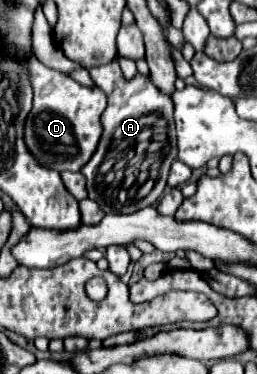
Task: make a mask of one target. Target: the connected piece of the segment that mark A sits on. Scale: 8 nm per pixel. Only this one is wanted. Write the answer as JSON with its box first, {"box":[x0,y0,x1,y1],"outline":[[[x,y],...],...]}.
{"box":[82,62,176,214],"outline":[[[118,62],[94,66],[88,72],[96,86],[108,96],[108,106],[100,118],[104,130],[96,154],[92,154],[88,166],[82,170],[86,176],[88,198],[98,202],[104,212],[132,214],[158,202],[166,188],[170,164],[176,160],[172,98],[162,94],[150,78],[140,74],[136,74],[134,80],[126,80]]]}

